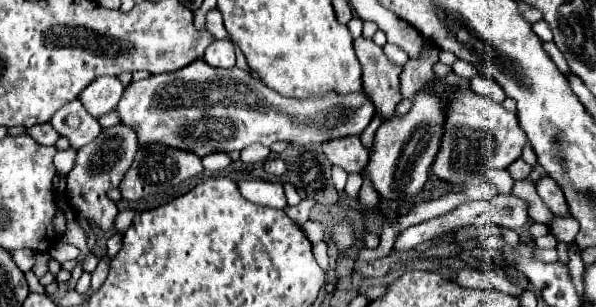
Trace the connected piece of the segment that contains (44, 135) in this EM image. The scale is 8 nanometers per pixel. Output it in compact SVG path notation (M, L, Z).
M38 124L38 126L32 126L26 130L28 136L32 136L38 144L42 146L52 146L60 136L56 136L56 132L52 132L52 124Z

